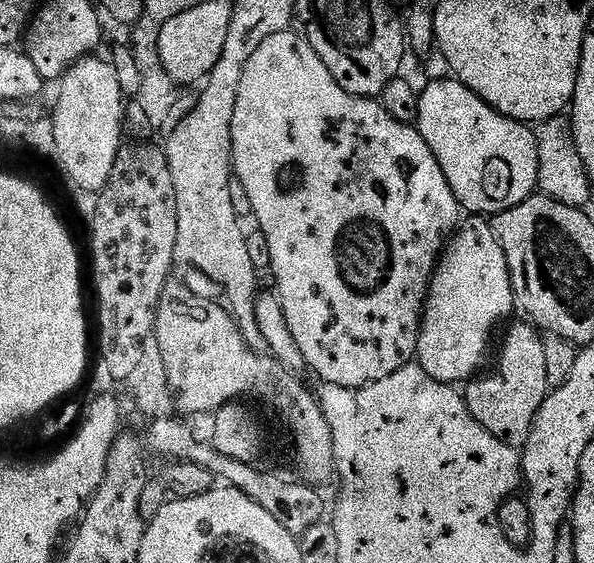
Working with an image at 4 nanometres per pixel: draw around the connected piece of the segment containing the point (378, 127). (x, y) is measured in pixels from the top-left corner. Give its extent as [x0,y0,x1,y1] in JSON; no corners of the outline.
[231,29,461,389]

